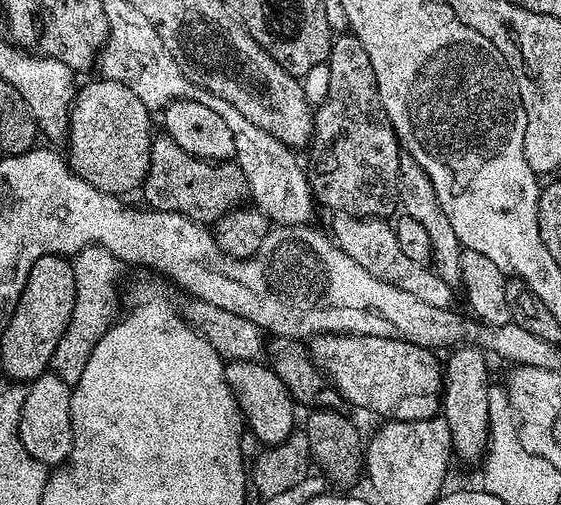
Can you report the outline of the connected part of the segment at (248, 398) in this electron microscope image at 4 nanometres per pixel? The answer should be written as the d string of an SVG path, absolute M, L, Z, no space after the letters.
M260 361L227 362L224 374L226 383L240 408L240 415L244 418L247 432L251 436L253 433L261 441L259 443L261 446L281 445L297 428L296 412L298 412L282 379L278 379L278 375L274 375L274 371Z

